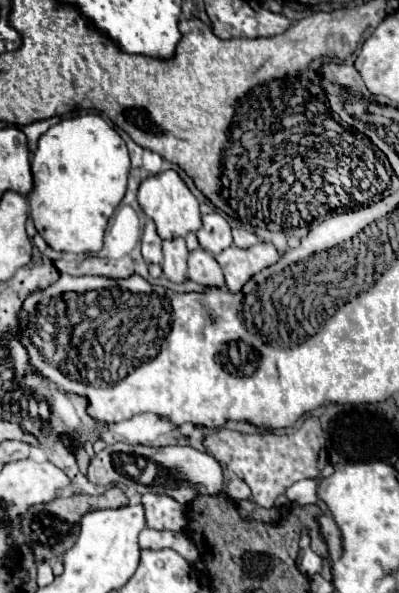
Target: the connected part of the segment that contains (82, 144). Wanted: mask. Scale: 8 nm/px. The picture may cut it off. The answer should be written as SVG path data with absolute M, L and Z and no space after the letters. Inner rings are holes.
M94 113L68 117L50 127L38 141L38 149L32 157L34 189L28 195L30 215L38 233L54 251L66 253L96 253L102 249L102 235L106 223L126 193L126 177L130 169L130 157L122 137Z

